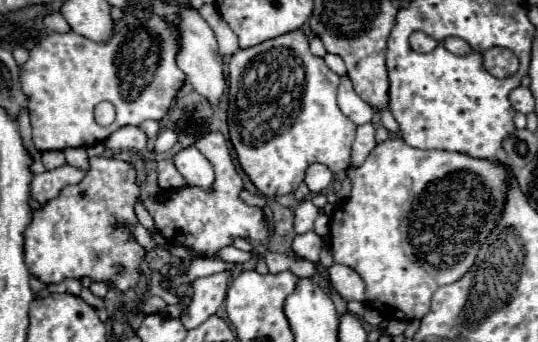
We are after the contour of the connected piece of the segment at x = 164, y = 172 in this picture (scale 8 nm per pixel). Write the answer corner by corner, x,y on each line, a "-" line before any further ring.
158,161
158,185
164,191
168,191
168,189
184,187
186,181
184,181
184,177
180,177
180,173
176,171
172,161

